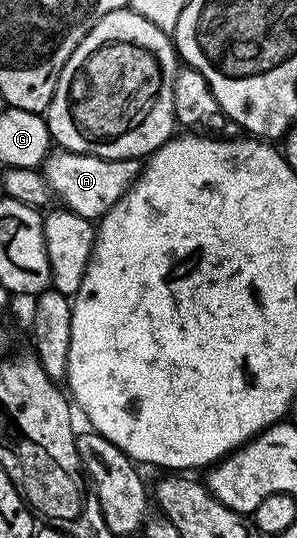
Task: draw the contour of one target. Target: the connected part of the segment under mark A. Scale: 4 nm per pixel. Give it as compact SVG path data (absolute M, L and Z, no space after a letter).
M57 148L49 152L42 166L44 178L50 183L53 194L60 197L65 206L73 209L93 223L99 222L101 217L122 199L122 195L135 183L142 165L135 157L107 161L94 155L85 153L71 153L68 149Z

